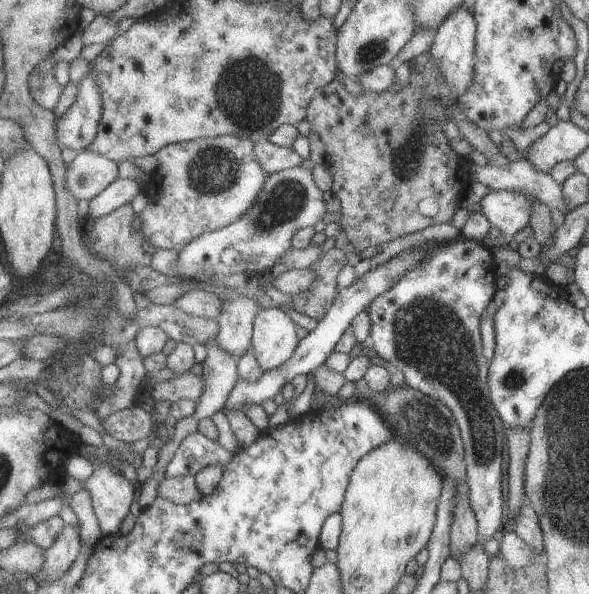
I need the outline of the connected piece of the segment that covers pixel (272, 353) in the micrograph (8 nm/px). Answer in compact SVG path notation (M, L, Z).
M266 308L255 321L254 349L261 366L269 370L283 368L301 344L299 324L281 308Z

